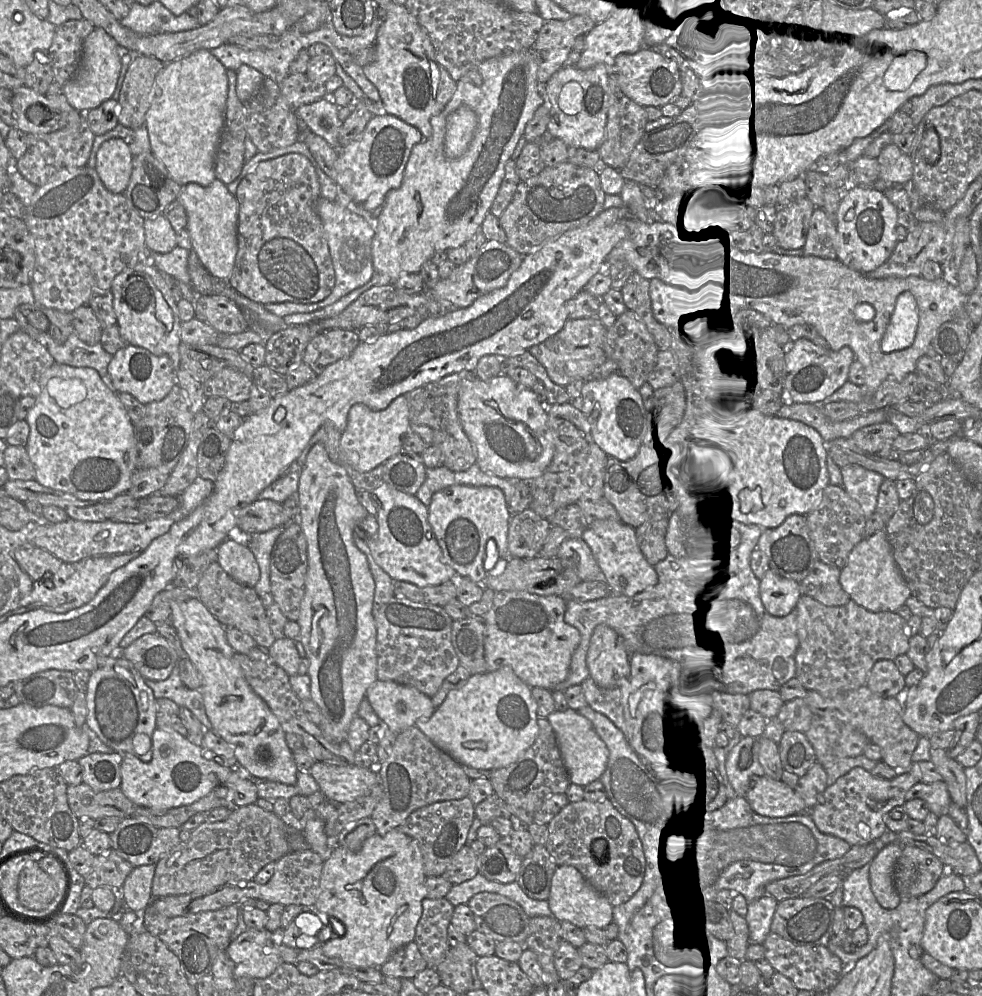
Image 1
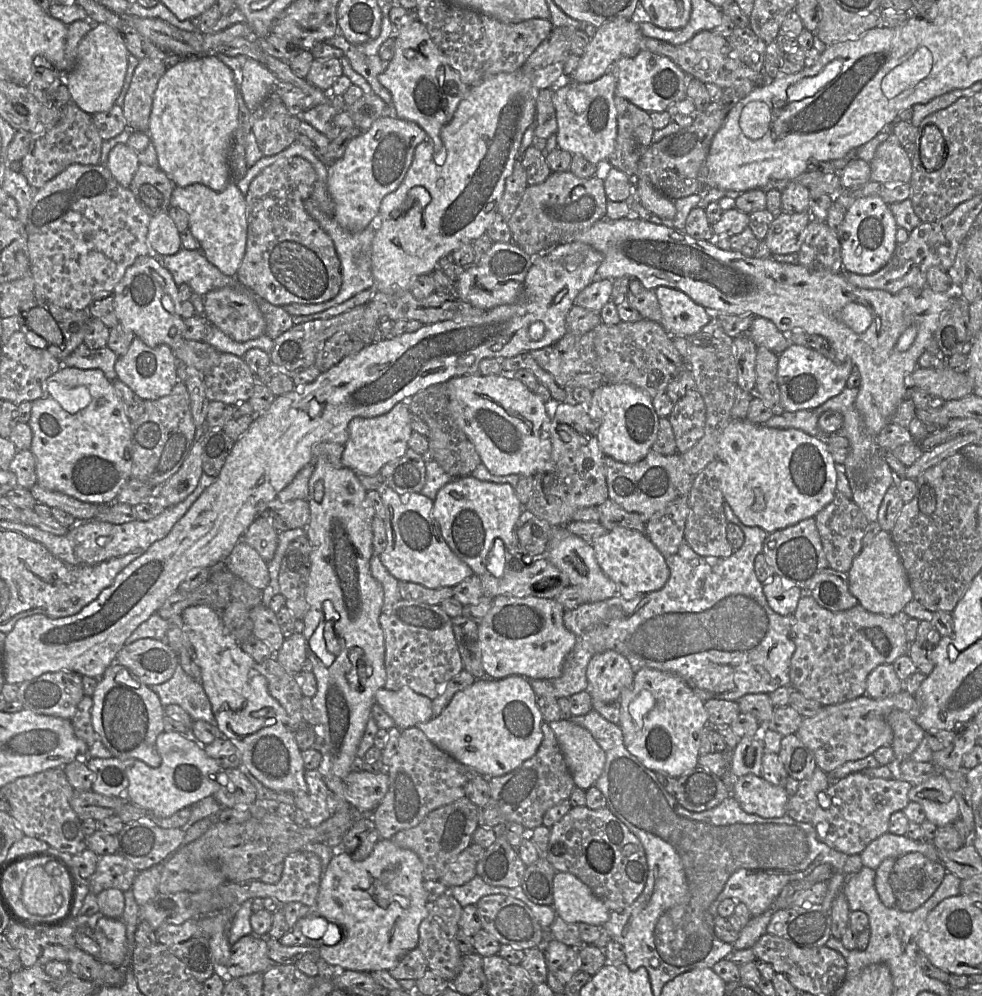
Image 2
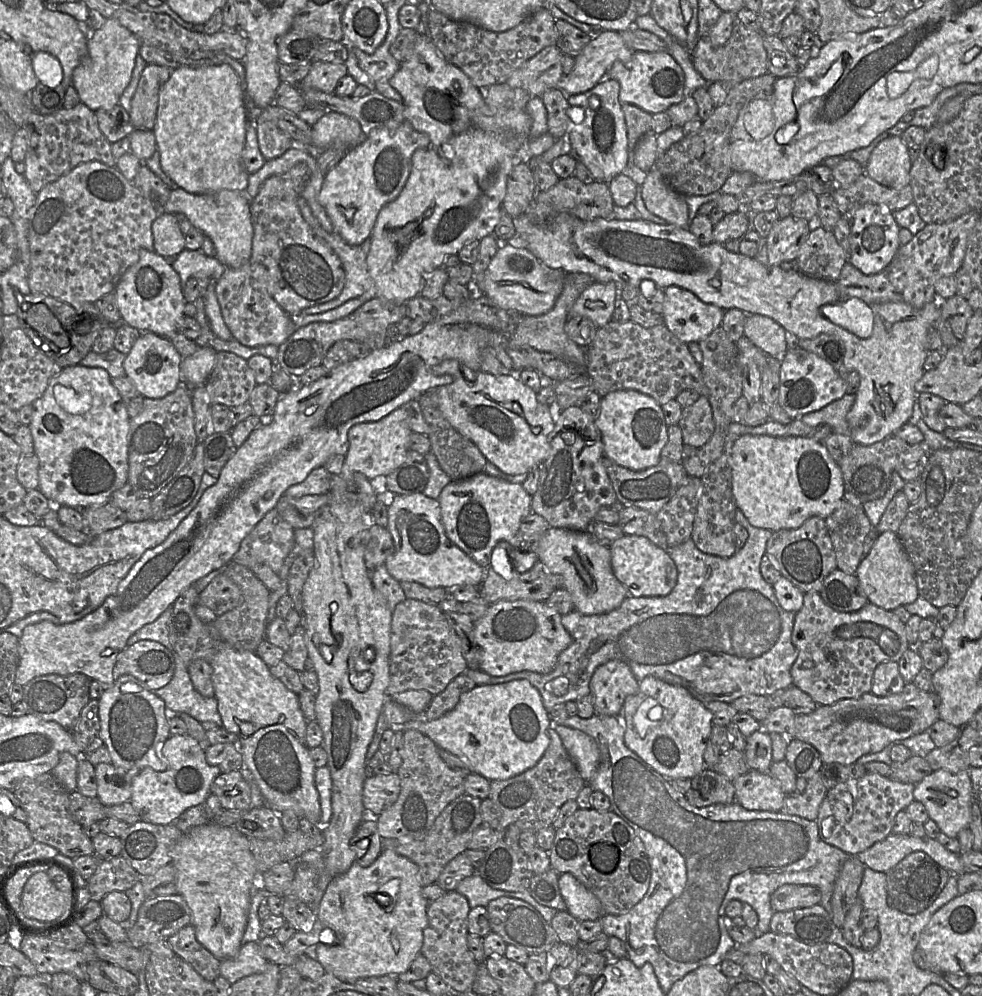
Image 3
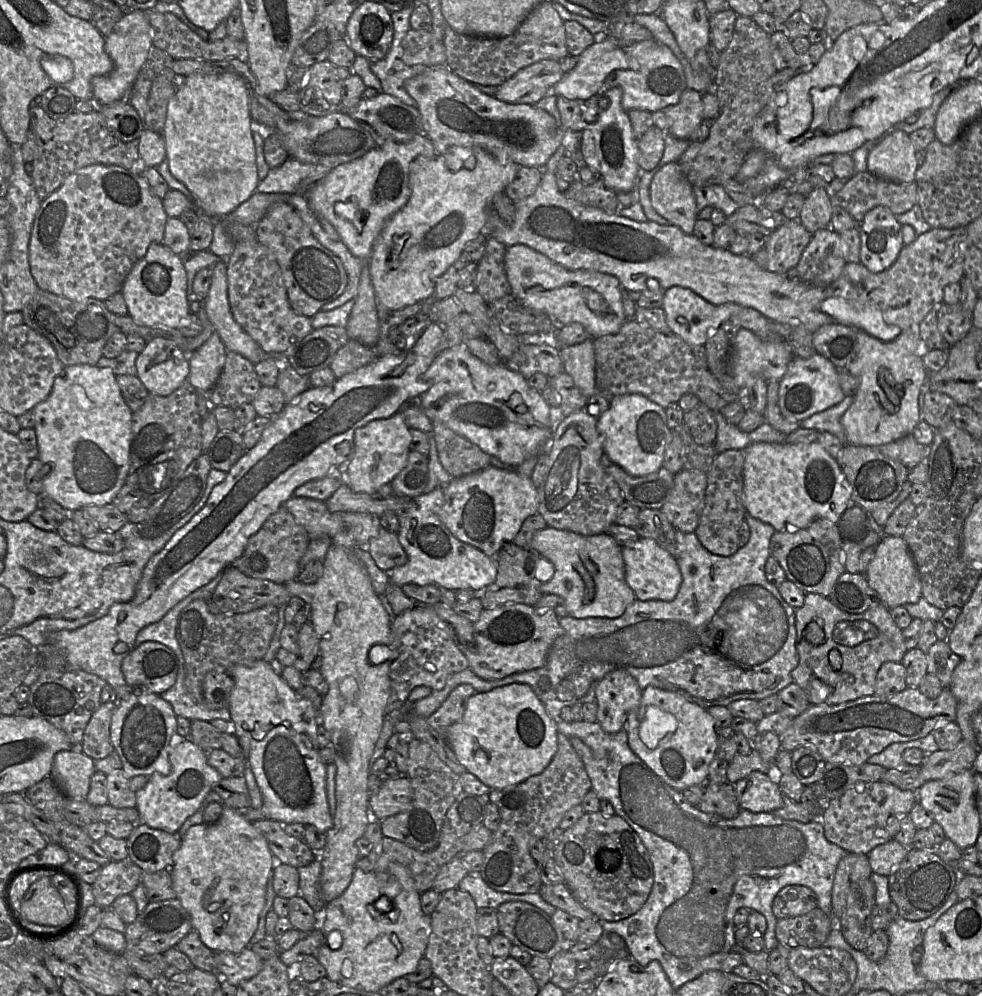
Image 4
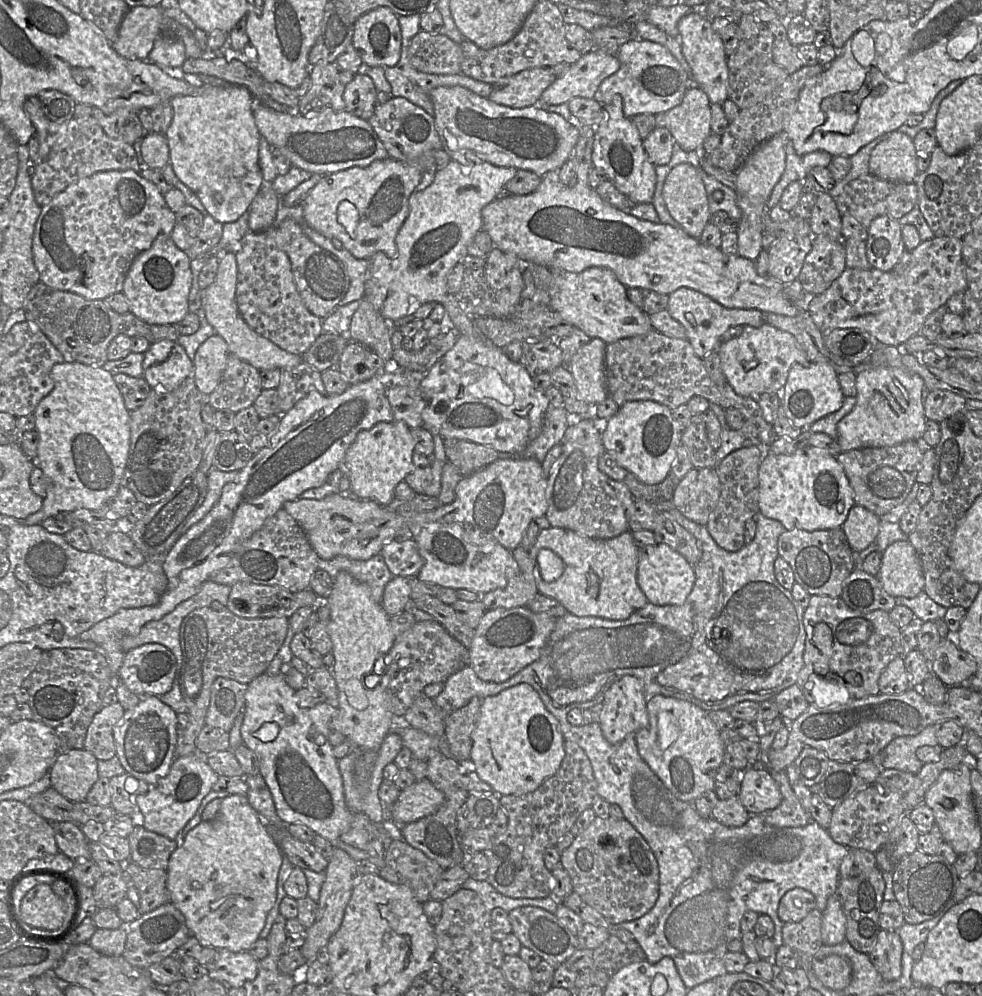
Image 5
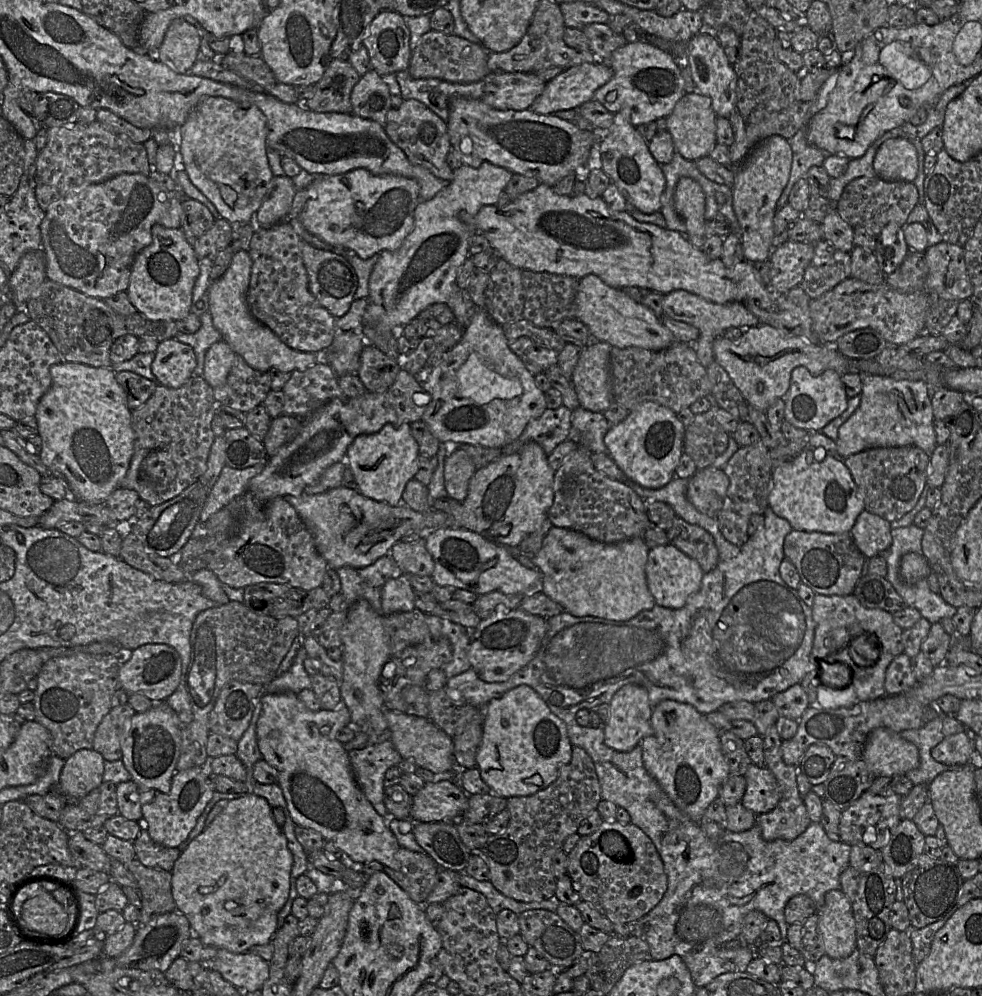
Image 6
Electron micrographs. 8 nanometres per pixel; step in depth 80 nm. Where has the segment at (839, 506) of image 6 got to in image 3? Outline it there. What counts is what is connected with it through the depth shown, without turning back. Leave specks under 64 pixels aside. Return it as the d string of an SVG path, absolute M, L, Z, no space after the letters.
M745 434L733 442L729 454L736 506L754 527L772 532L795 529L810 517L825 519L844 499L841 468L822 441L808 436Z

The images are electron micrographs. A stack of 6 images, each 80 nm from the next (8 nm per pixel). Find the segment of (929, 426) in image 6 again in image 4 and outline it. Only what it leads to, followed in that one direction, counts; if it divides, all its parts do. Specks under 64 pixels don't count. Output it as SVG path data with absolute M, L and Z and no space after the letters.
M903 330L890 342L857 331L858 353L847 370L858 378L854 402L842 417L847 445L878 446L910 435L920 422L919 395L928 381L922 343L916 330Z

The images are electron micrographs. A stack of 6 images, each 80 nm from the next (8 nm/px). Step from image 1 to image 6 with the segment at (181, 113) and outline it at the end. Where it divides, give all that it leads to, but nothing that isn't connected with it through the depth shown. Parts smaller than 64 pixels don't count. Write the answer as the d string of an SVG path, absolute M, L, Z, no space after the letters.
M223 97L201 100L179 128L185 172L230 224L248 224L260 208L272 178L267 160L266 118L256 107L243 108Z

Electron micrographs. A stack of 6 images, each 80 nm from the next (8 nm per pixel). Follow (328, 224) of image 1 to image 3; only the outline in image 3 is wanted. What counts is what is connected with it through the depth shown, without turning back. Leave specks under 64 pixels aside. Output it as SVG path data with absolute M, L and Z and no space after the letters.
M298 198L298 207L304 220L314 233L326 242L342 262L345 271L345 285L338 297L326 303L304 309L300 315L319 314L334 309L348 300L358 298L364 293L373 291L373 283L367 266L367 256L371 245L371 238L360 245L350 245L336 232L326 232L313 215L308 202Z

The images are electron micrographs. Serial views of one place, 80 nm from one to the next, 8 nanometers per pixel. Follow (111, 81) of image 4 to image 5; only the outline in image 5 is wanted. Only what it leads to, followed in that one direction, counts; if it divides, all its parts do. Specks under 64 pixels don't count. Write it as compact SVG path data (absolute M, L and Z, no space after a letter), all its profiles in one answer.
M158 6L130 8L119 27L116 41L112 43L113 49L126 59L150 63L149 54L161 35L162 19Z

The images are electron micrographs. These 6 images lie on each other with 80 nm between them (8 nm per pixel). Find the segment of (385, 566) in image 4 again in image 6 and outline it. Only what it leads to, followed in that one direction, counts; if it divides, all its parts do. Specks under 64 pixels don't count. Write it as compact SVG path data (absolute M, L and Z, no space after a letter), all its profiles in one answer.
M425 538L410 543L397 541L389 552L394 564L403 574L431 577L434 562L426 549Z

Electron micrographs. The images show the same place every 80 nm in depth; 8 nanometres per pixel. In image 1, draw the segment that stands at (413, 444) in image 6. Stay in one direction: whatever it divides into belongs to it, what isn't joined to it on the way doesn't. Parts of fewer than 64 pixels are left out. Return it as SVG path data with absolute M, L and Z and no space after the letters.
M407 395L398 396L386 409L380 411L371 410L361 403L354 404L349 409L347 426L340 437L342 456L358 471L371 471L400 451L410 426Z

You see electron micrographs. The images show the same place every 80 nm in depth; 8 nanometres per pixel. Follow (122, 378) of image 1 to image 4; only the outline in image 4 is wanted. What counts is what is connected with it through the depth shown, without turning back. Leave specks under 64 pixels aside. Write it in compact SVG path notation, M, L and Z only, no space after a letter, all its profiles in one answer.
M154 338L136 359L137 377L150 395L168 396L179 389L190 373L188 357L169 339Z

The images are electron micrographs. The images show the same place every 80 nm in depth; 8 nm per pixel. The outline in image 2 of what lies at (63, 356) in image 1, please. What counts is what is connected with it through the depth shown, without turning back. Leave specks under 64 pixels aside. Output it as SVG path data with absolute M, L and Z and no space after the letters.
M82 343L72 354L62 360L62 366L75 367L82 370L100 369L106 378L113 383L117 379L115 363L118 357L108 347L89 349Z

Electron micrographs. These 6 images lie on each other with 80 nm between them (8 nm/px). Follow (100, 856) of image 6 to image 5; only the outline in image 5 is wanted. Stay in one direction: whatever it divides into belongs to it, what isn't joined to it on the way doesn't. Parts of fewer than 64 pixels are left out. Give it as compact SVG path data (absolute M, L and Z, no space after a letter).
M49 822L59 851L74 862L91 859L89 840L74 822Z

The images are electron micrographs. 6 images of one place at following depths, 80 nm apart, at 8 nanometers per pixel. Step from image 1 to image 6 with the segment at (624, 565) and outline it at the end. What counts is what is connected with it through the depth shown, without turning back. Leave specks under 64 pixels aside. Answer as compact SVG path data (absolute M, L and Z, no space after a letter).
M672 544L649 549L645 567L648 588L659 606L679 609L698 592L701 587L703 570L695 559L690 558Z

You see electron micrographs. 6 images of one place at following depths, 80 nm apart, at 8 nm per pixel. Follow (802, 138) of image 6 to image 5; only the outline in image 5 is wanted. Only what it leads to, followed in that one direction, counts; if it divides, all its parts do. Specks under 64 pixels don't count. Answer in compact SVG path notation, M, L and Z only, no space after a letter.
M789 141L786 144L786 166L783 175L775 185L767 202L767 207L779 206L780 198L786 187L794 181L807 177L809 171L817 166L827 167L832 155L825 151L814 151L798 155Z

